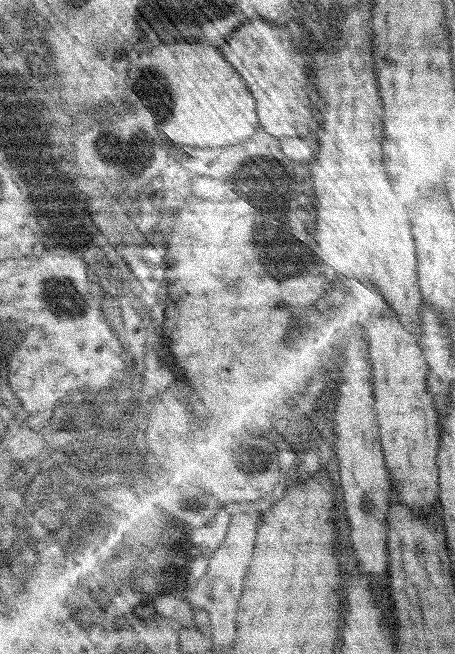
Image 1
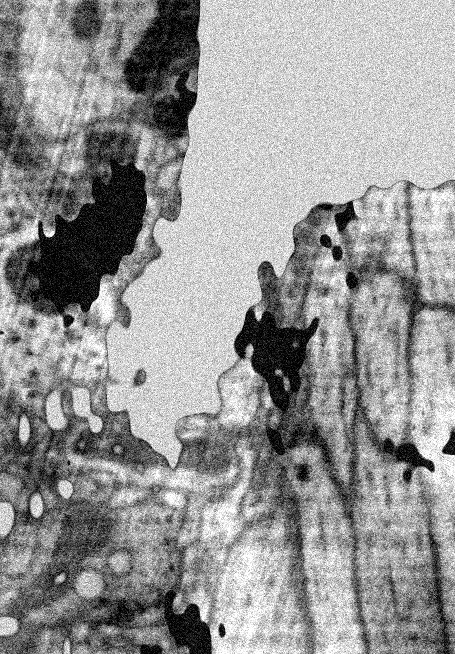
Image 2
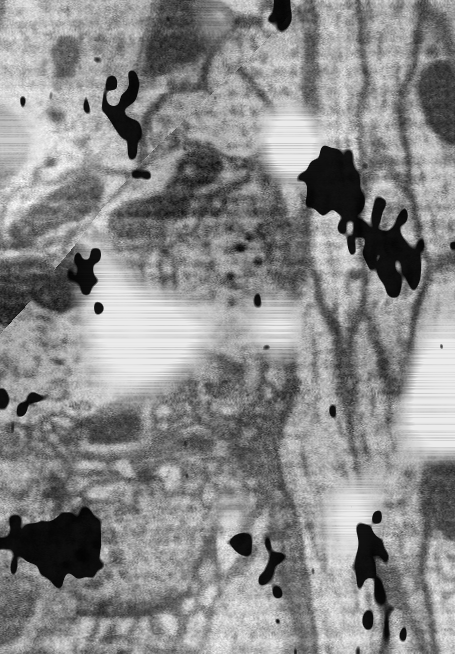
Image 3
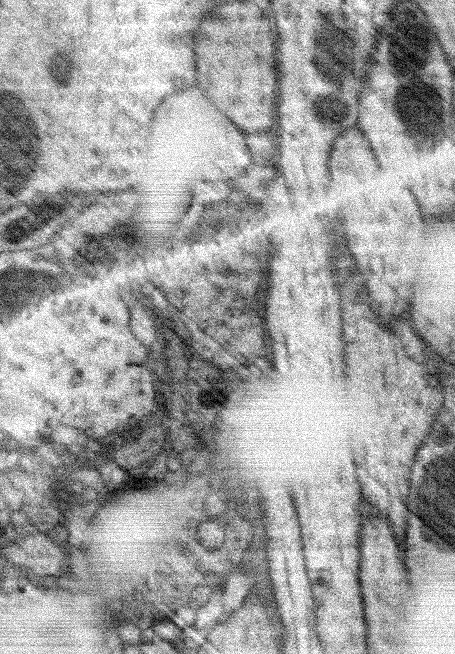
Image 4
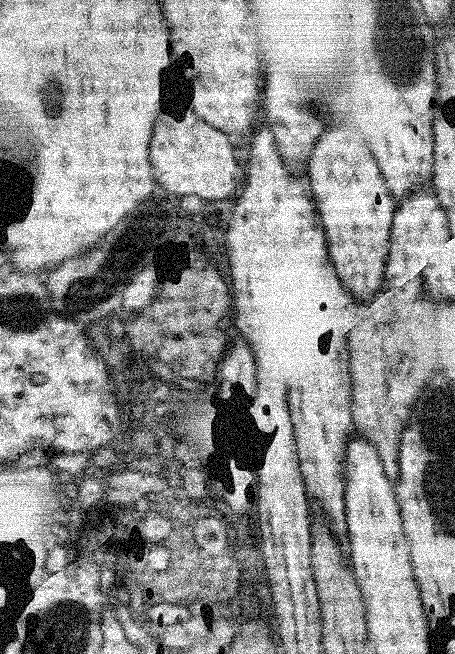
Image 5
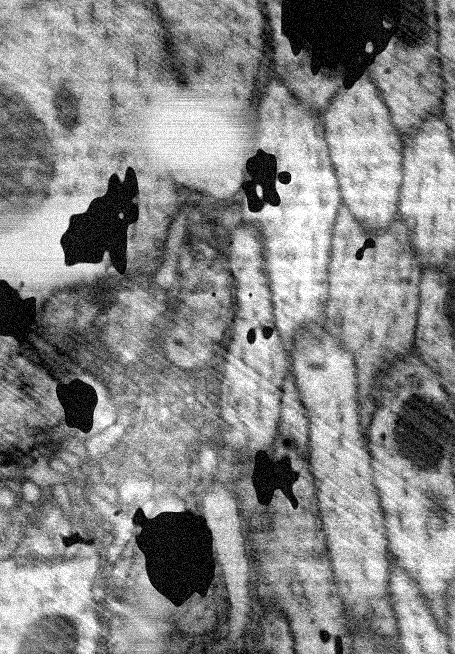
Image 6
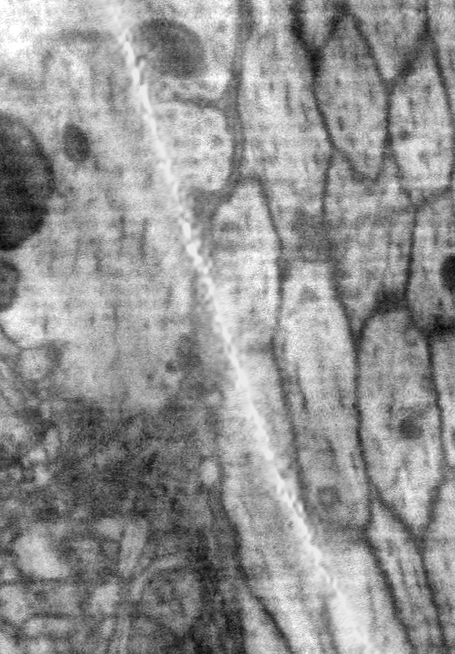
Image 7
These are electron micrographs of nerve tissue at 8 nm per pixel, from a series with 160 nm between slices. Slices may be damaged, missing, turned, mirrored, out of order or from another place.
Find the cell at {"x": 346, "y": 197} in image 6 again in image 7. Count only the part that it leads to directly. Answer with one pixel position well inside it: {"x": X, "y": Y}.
{"x": 354, "y": 102}

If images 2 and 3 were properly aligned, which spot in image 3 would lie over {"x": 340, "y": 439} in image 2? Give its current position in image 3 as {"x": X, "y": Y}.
{"x": 352, "y": 425}

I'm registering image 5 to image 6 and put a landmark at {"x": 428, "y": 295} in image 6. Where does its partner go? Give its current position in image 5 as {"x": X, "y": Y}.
{"x": 443, "y": 282}

